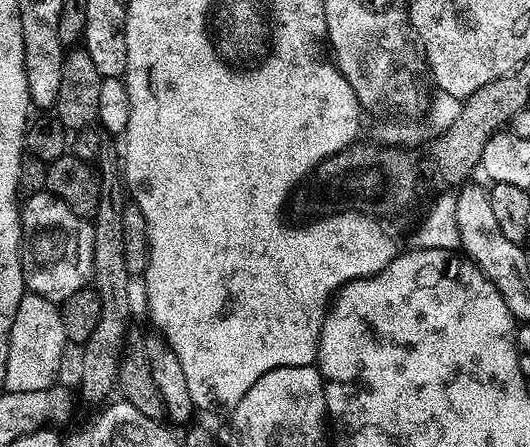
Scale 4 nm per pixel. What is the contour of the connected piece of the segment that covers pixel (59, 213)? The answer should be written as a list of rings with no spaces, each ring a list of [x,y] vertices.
[[[50,191],[32,193],[26,200],[19,210],[19,262],[23,264],[23,284],[30,292],[61,303],[92,284],[94,224],[77,215],[73,207]]]

